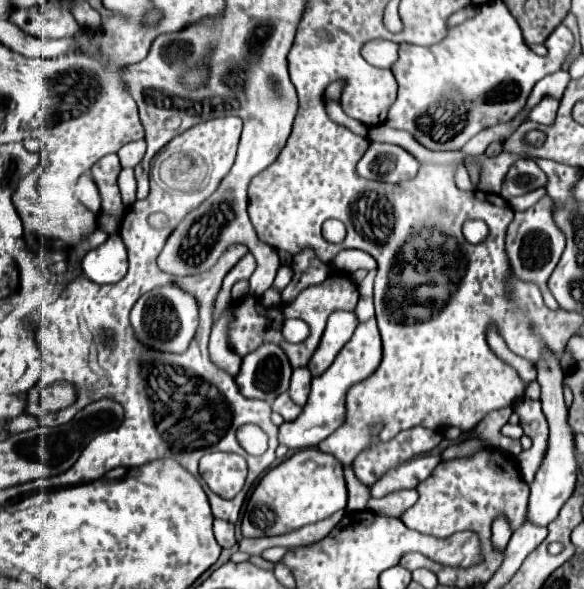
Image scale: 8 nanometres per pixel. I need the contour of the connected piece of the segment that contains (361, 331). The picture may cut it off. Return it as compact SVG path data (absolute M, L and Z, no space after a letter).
M369 319L367 323L357 325L353 337L339 351L333 365L323 375L313 377L311 393L305 403L305 409L301 411L301 415L295 421L283 423L279 427L279 443L285 445L287 449L297 451L297 449L305 449L305 447L317 447L323 439L327 439L343 423L343 415L345 415L343 399L345 399L347 387L367 379L367 375L371 375L371 371L375 371L375 367L379 365L379 359L381 359L381 337L379 337L375 319Z

